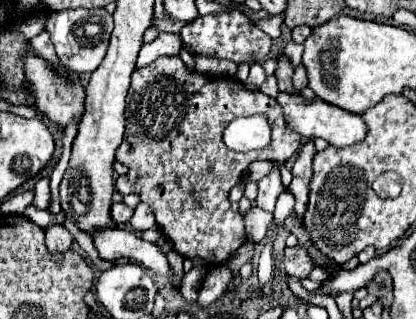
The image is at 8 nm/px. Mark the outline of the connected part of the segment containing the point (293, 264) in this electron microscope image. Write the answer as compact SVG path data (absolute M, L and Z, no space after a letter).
M298 245L286 247L284 265L286 265L286 273L296 279L306 279L310 275L310 271L314 269L314 263L312 263L310 255L306 253L306 249L302 249Z

